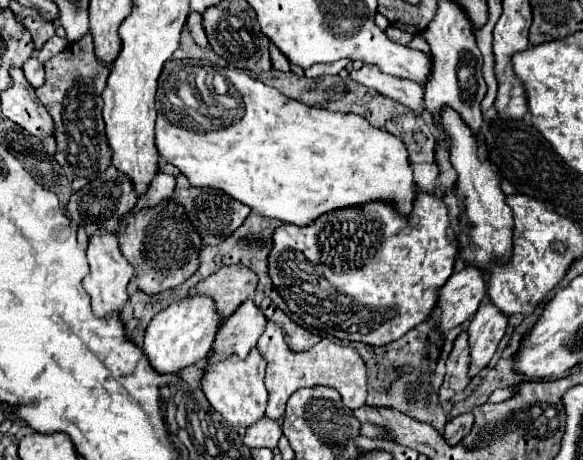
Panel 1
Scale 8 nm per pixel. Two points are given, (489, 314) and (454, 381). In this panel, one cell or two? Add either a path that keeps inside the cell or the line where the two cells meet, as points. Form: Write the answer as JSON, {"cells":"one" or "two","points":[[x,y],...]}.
{"cells":"two","points":[[466,326],[466,331],[468,332],[468,343],[470,352],[470,362],[468,367],[468,375],[470,379]]}

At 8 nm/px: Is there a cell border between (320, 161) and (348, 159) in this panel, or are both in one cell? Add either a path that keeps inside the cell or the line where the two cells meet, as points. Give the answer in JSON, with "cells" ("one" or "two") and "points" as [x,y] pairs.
{"cells":"one","points":[[334,162]]}

